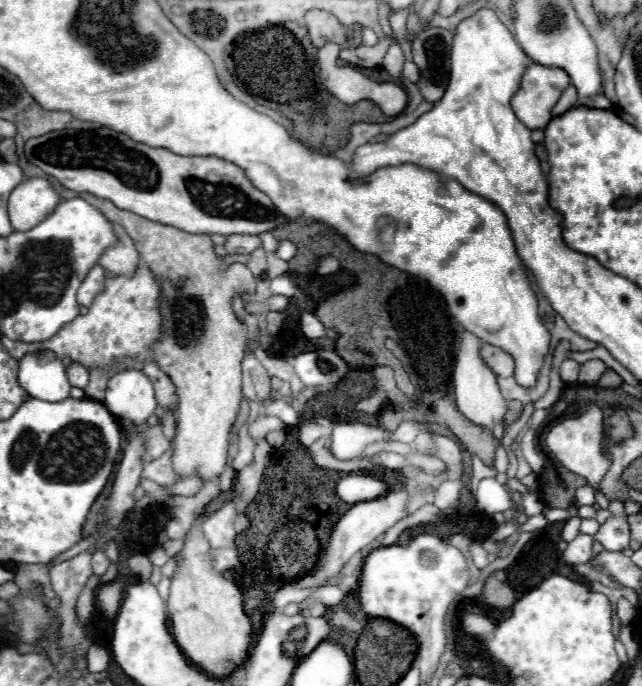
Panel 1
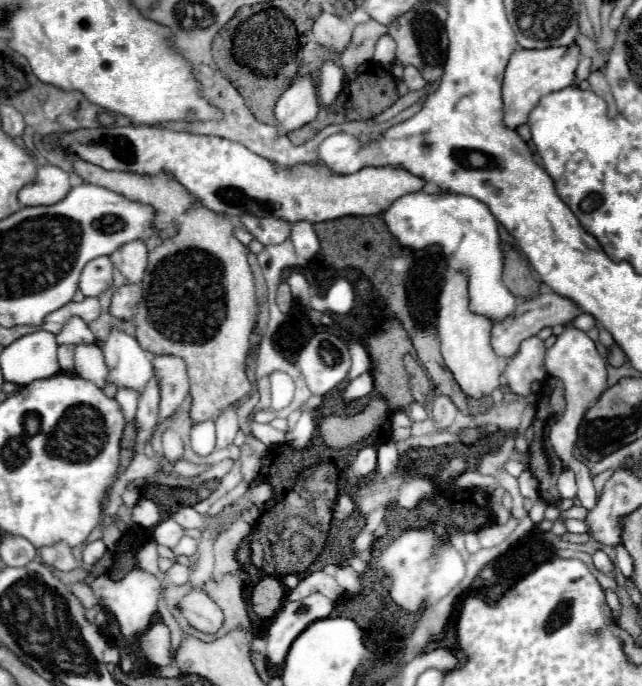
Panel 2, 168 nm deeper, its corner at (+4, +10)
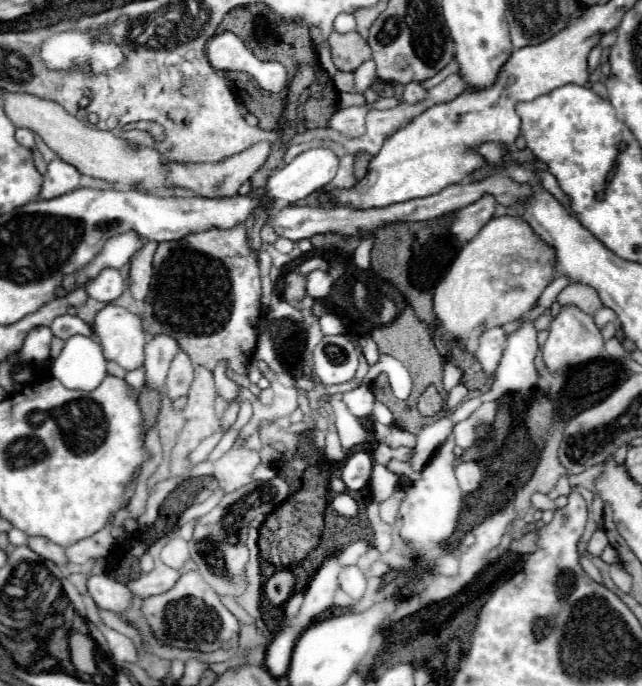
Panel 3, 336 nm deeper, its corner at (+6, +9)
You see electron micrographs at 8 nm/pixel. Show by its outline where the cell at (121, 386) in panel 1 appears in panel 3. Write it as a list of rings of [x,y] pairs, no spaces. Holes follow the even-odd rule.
[[[106,305],[104,309],[98,311],[92,331],[100,337],[102,341],[102,349],[104,349],[104,357],[110,361],[116,361],[120,367],[124,367],[126,371],[132,371],[136,367],[140,367],[144,363],[144,345],[146,345],[146,331],[142,329],[142,319],[134,313],[130,313],[128,309],[120,307],[120,305]]]

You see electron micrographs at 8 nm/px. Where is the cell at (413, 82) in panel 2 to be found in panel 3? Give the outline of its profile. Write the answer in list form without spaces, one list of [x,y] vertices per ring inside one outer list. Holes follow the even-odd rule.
[[[408,83],[404,87],[404,101],[406,103],[418,103],[426,99],[426,89],[422,89],[420,83]]]

